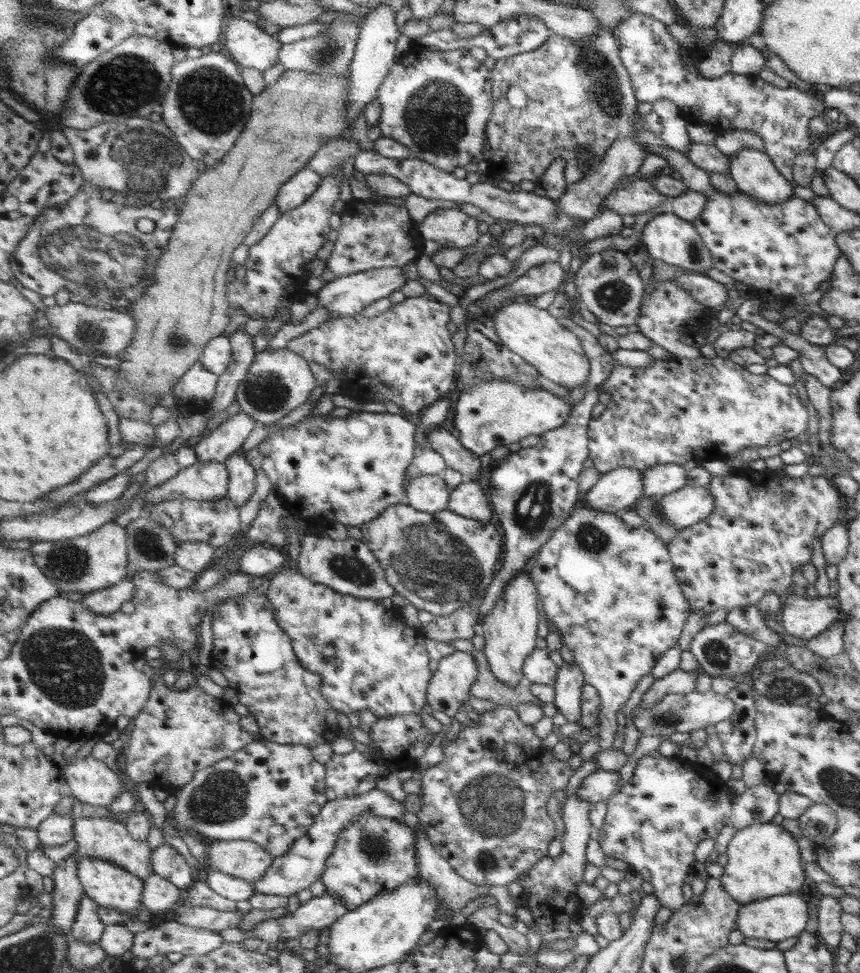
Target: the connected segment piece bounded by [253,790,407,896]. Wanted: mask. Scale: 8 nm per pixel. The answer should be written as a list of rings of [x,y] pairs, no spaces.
[[[371,790],[365,796],[359,798],[347,798],[347,800],[329,800],[319,818],[315,818],[315,824],[311,824],[311,830],[299,838],[295,842],[295,846],[291,848],[291,852],[287,852],[285,856],[275,858],[275,862],[271,864],[271,868],[267,870],[267,874],[253,882],[255,886],[255,896],[265,894],[265,896],[293,896],[305,888],[309,888],[313,882],[323,878],[323,872],[327,868],[327,860],[331,858],[331,854],[335,852],[339,834],[353,822],[353,818],[357,818],[361,812],[371,812],[371,814],[379,814],[379,816],[393,816],[393,818],[403,818],[407,812],[405,802],[395,800],[393,796],[389,796],[383,790]]]

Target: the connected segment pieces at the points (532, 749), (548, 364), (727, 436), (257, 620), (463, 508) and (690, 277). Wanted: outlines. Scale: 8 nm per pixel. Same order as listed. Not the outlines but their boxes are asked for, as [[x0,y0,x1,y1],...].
[[419,706,575,886],[493,302,589,390],[587,352,807,474],[211,592,343,750],[449,480,493,522],[675,272,729,310]]

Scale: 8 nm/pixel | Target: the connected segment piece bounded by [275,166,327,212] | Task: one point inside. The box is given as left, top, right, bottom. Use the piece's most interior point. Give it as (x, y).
(300, 188)

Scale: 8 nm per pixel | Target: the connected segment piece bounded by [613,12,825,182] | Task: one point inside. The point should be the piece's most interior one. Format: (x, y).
(657, 71)

